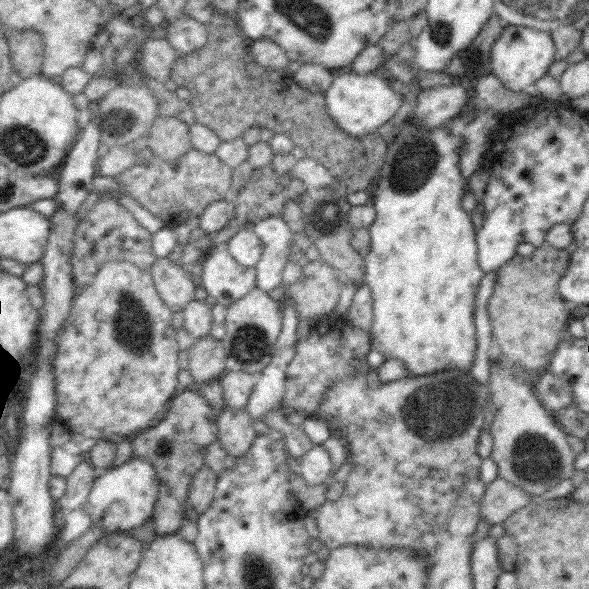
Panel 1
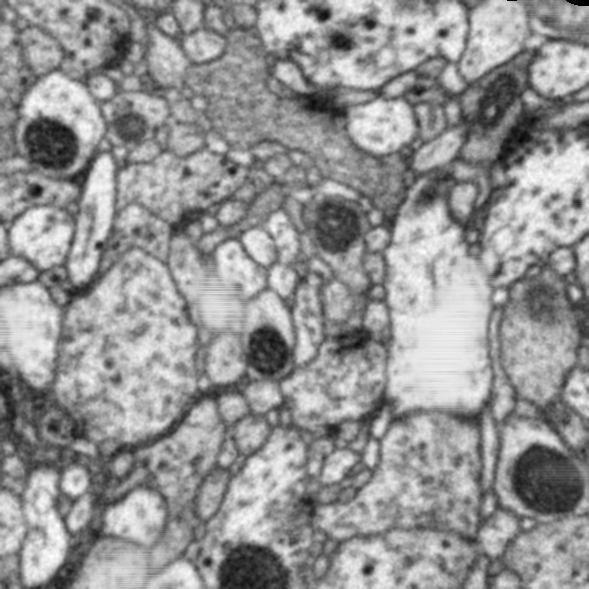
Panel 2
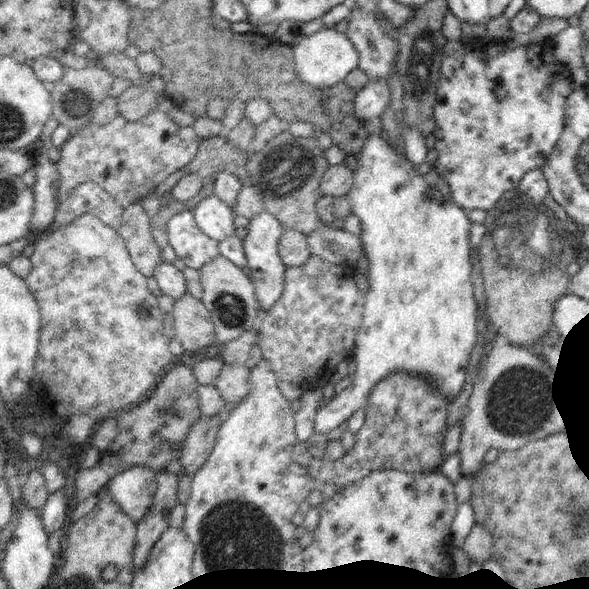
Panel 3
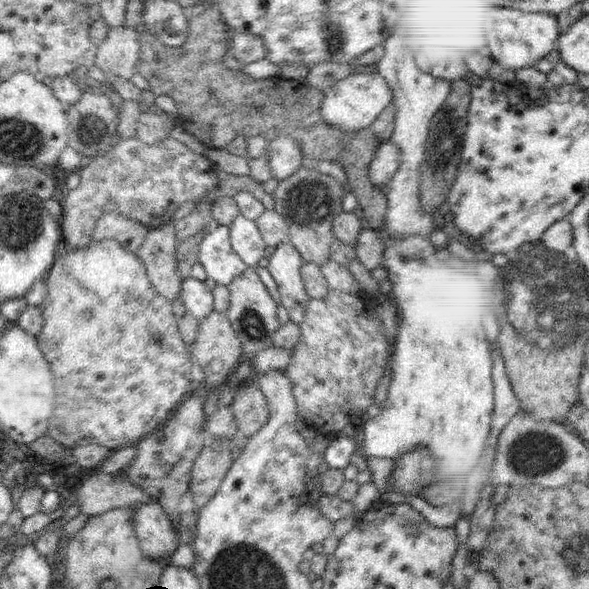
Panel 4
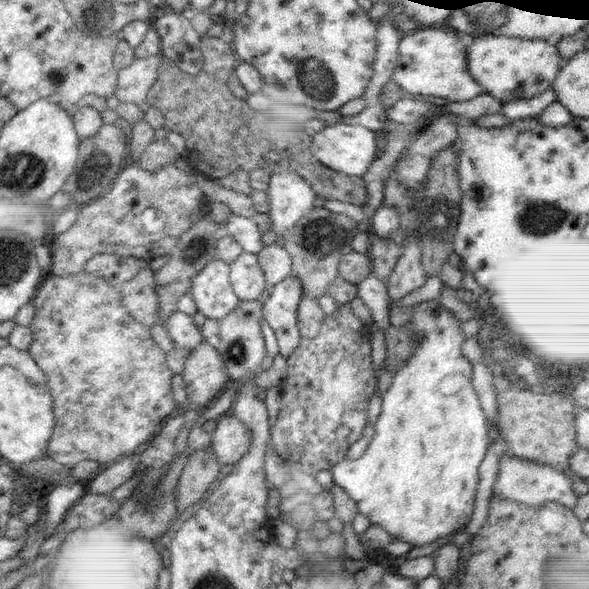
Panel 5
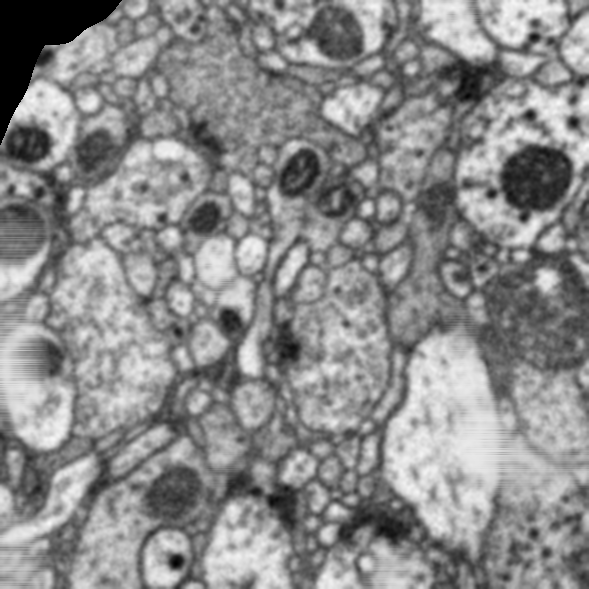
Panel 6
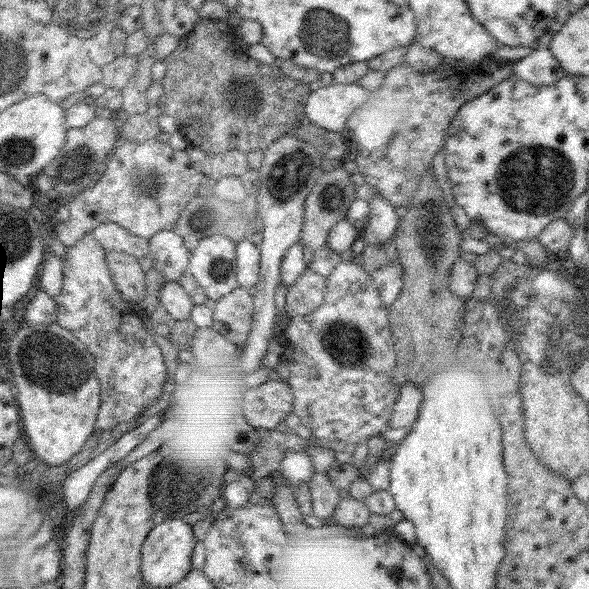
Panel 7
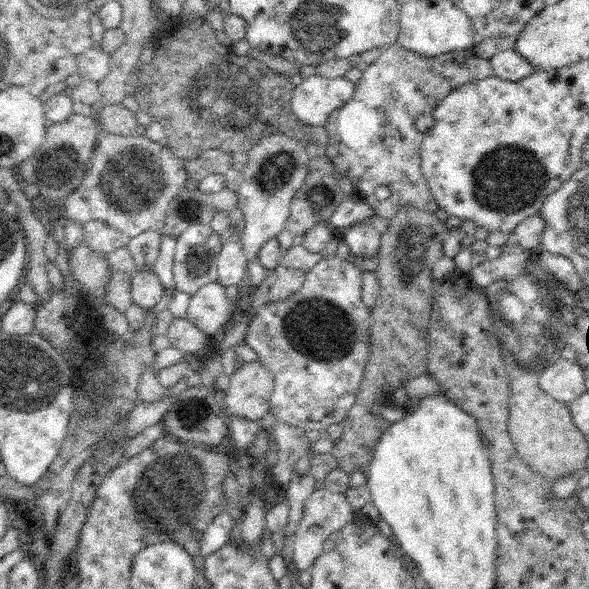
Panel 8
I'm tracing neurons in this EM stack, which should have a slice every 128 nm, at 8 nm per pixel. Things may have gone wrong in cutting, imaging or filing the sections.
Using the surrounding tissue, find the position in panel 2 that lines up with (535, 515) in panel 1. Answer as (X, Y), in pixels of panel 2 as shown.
(544, 540)

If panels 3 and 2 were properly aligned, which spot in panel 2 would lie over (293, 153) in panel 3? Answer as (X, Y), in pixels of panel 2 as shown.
(340, 206)

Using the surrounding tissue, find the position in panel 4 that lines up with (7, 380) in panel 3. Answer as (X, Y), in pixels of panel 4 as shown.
(16, 420)

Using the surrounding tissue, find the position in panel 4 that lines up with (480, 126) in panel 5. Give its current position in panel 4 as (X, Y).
(486, 84)

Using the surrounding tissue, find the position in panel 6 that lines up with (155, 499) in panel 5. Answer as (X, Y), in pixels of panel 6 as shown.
(176, 472)

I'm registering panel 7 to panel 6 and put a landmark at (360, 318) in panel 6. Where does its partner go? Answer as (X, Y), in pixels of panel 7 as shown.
(364, 327)

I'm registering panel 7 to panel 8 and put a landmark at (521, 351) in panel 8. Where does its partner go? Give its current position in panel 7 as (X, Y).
(544, 356)

